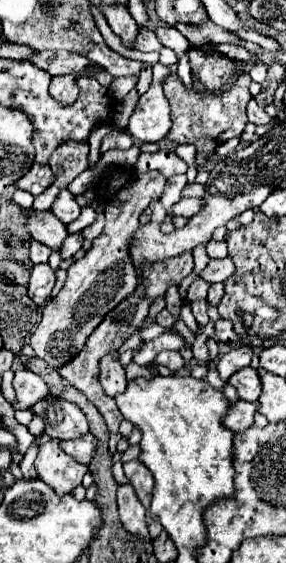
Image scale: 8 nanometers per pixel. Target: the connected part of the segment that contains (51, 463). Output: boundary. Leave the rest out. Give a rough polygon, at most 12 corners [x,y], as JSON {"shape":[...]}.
{"shape":[[60,441],[40,445],[34,461],[58,497],[82,483],[88,465],[68,457]]}

